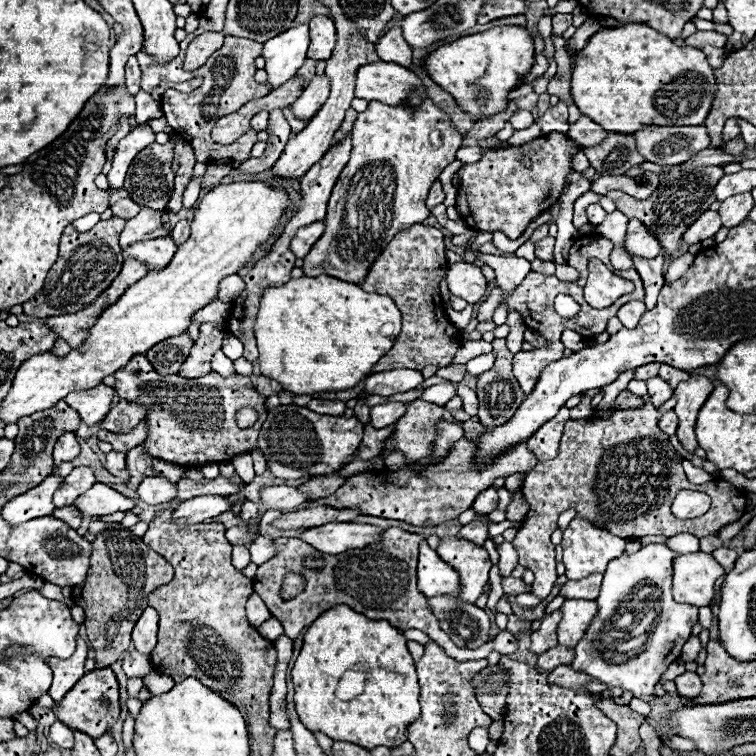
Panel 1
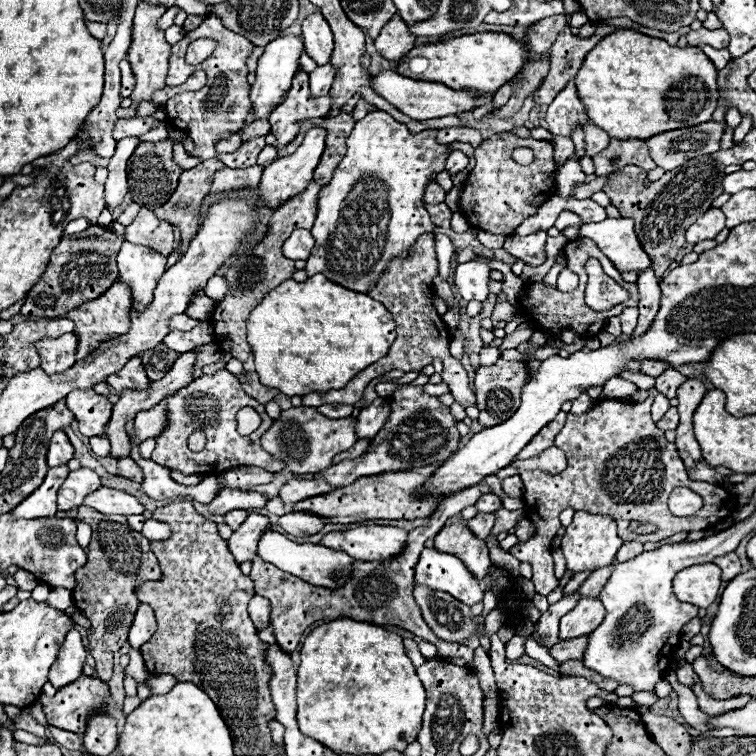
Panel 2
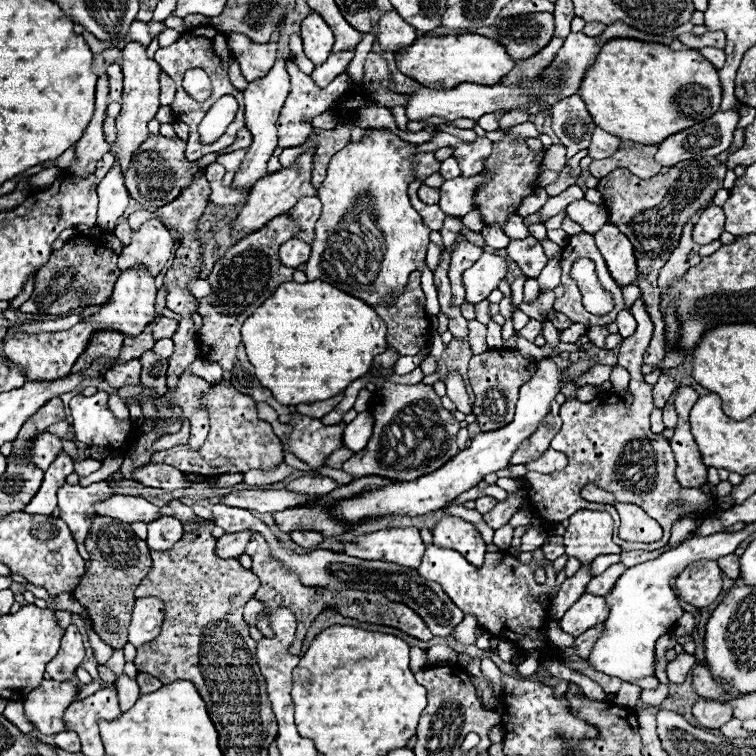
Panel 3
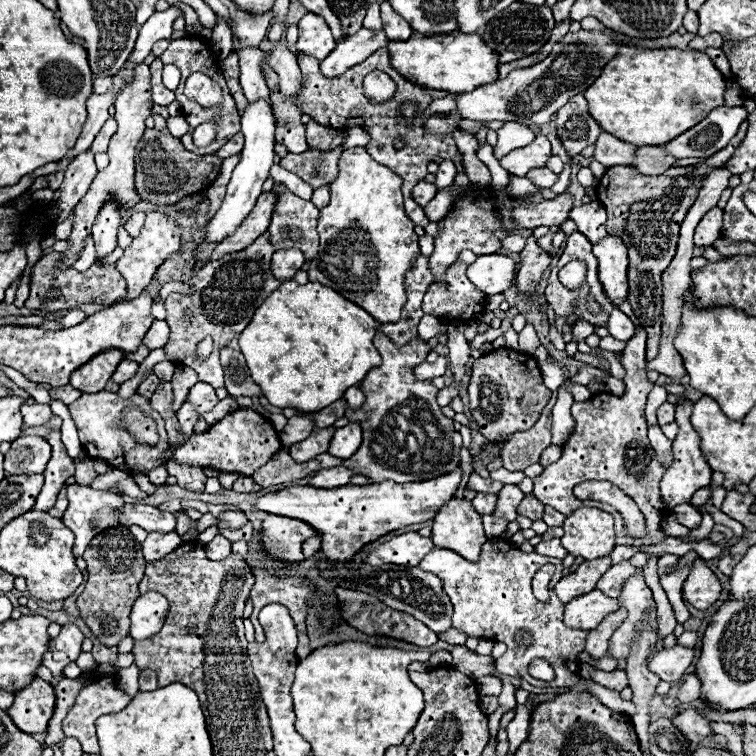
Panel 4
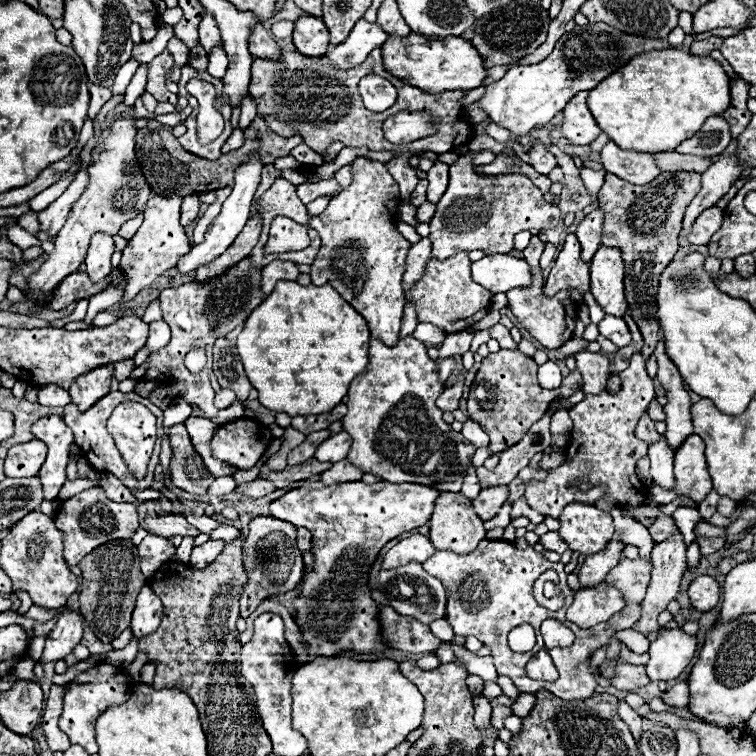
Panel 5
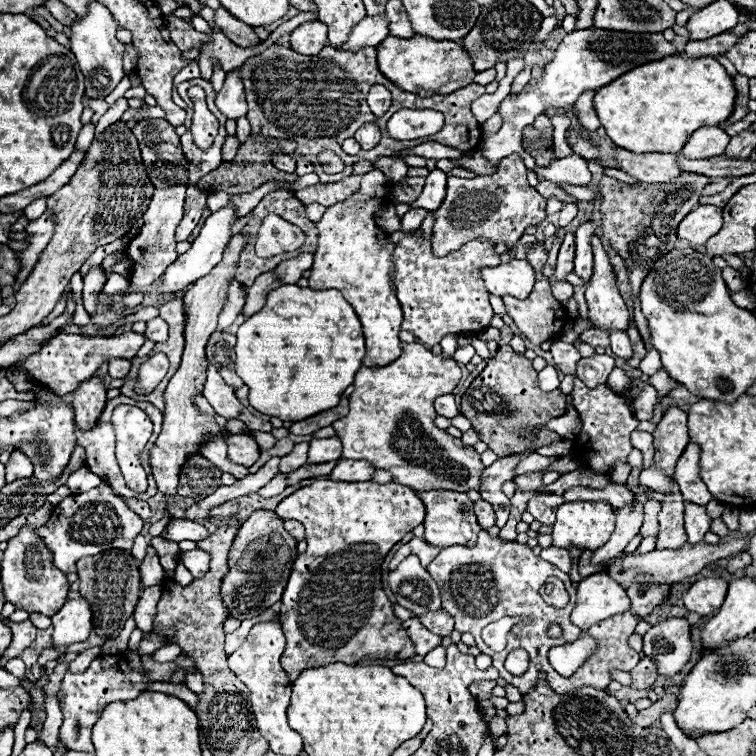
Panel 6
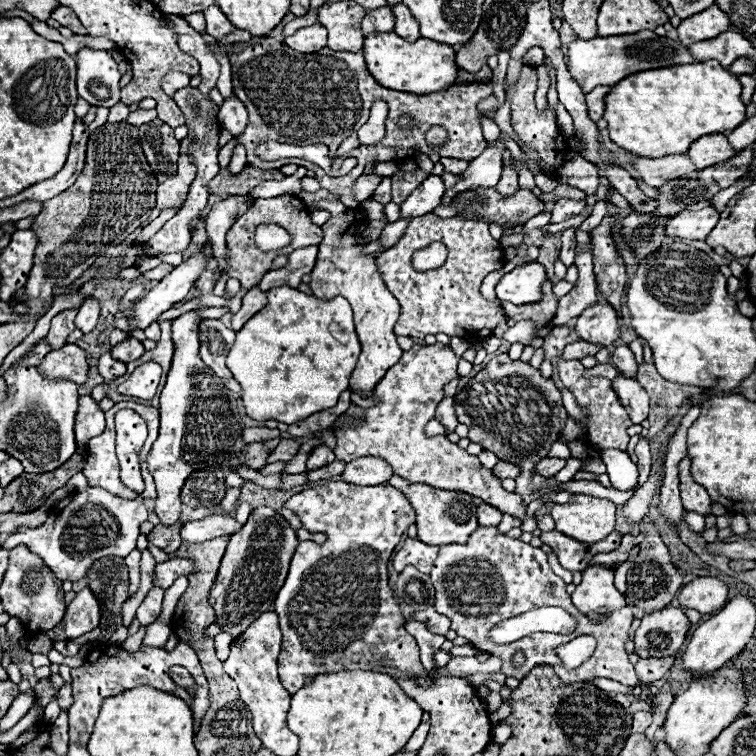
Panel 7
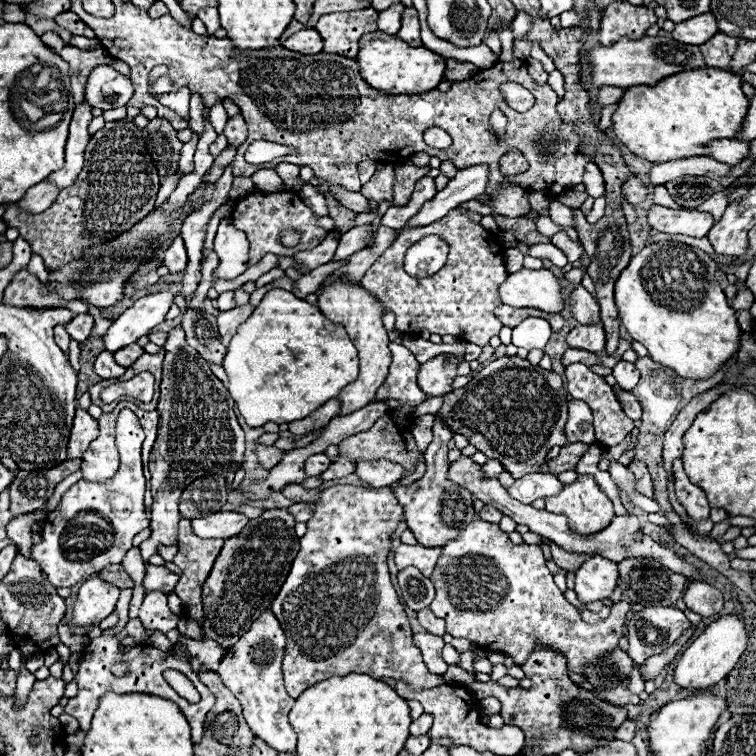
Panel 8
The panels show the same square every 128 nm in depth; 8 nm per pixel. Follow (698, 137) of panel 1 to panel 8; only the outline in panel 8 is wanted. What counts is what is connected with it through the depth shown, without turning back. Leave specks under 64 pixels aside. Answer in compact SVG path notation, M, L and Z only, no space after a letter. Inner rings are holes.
M730 138L722 140L712 140L706 144L708 148L708 158L714 158L716 162L734 166L736 162L742 162L748 158L748 142L736 142Z

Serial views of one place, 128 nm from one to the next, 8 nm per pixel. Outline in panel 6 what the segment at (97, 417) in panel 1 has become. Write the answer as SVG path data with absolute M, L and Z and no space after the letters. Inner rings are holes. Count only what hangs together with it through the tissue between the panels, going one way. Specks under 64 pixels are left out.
M120 394L118 398L112 398L112 400L108 400L108 402L106 402L106 406L104 406L104 410L102 410L102 414L100 414L100 418L98 418L98 422L96 422L90 430L80 430L80 428L76 428L76 442L78 442L78 446L82 446L82 448L86 450L86 466L90 468L90 472L98 474L98 476L102 478L102 482L106 482L108 486L112 486L112 488L114 488L120 496L124 496L124 498L140 498L140 500L148 500L150 496L154 496L154 494L156 494L156 484L154 484L154 480L150 478L150 480L148 480L148 482L150 482L148 490L146 490L146 492L142 492L142 494L138 494L138 492L130 490L130 488L124 484L124 478L122 478L120 468L118 468L118 464L116 464L116 437L114 430L112 430L112 426L110 426L110 416L112 416L114 406L120 406L120 404L124 404L124 402L134 404L134 406L140 406L140 408L142 408L142 410L146 410L150 416L160 416L160 410L158 410L156 406L146 404L146 402L138 402L138 400L132 400L132 398L128 398L128 396L122 396L122 394Z

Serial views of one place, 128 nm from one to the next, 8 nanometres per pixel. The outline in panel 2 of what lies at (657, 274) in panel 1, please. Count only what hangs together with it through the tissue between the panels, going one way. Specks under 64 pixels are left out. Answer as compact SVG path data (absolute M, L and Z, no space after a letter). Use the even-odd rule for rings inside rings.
M652 268L644 270L638 276L636 284L638 284L638 294L640 294L640 304L638 304L640 318L638 318L638 326L636 326L634 334L642 334L658 312L658 302L660 302L662 292L660 292L660 282L656 280L656 274Z

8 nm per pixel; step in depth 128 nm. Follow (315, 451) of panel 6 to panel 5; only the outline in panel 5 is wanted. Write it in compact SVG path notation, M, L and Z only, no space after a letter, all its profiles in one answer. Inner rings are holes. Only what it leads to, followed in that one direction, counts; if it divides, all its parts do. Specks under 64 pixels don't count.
M338 432L332 434L332 438L328 438L328 442L320 444L320 450L316 450L316 458L320 458L322 462L340 462L348 456L352 446L352 438L346 432Z

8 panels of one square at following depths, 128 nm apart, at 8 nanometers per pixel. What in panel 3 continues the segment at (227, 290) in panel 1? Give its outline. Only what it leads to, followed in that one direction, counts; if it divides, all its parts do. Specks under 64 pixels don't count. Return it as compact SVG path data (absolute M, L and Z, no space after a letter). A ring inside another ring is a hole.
M196 280L196 282L192 282L190 284L190 290L192 290L192 294L196 296L196 298L204 298L204 296L208 296L210 294L210 282L208 280Z

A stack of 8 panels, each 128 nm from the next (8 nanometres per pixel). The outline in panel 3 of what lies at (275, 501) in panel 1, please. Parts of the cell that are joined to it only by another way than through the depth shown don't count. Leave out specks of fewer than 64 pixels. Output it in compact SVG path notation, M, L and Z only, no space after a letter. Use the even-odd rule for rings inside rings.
M302 476L302 478L296 478L292 480L286 490L294 492L294 494L306 494L306 496L326 496L330 494L332 490L336 490L340 484L332 478L326 478L326 476Z

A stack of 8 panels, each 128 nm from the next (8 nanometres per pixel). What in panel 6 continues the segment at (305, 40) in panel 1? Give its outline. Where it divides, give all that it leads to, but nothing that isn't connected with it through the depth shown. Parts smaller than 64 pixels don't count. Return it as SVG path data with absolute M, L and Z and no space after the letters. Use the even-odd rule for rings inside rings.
M228 204L228 206L220 208L218 212L210 214L206 218L198 238L194 240L192 248L188 252L180 254L178 260L172 262L172 266L168 266L168 270L164 272L164 282L162 282L160 290L162 292L176 292L176 290L182 290L184 286L196 282L196 278L200 278L204 274L210 274L210 270L222 260L222 254L224 254L224 250L226 250L226 246L232 238L232 226L234 226L236 220L238 220L238 216L236 216L236 208L232 204Z

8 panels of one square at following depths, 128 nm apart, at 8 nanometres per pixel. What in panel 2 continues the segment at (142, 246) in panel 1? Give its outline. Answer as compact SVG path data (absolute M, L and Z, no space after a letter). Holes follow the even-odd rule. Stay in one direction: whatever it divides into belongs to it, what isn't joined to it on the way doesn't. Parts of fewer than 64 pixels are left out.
M124 240L120 254L118 254L118 268L120 268L120 278L132 286L132 300L136 302L136 310L142 310L150 300L152 300L152 290L156 288L156 282L166 270L166 256L160 252L148 248L148 246L138 246L130 244Z

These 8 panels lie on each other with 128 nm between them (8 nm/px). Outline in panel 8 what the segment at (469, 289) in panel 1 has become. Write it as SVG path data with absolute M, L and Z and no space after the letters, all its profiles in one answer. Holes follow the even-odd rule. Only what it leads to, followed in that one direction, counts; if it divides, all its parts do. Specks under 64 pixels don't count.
M522 268L510 274L500 286L500 298L512 308L540 308L544 312L554 314L558 314L564 308L560 284L556 276L546 268Z

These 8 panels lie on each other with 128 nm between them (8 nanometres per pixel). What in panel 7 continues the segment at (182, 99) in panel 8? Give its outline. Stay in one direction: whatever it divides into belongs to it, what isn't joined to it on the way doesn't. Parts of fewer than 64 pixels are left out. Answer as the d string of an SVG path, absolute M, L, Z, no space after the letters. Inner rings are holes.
M170 72L168 76L166 76L166 88L164 88L164 92L168 94L168 96L172 96L176 90L180 90L180 88L186 88L188 84L190 84L190 76L188 74L180 74L180 72ZM180 156L178 160L178 172L174 178L168 178L166 182L158 184L156 190L156 208L166 210L166 208L178 208L184 204L188 196L188 188L194 180L196 168L188 162L186 156Z

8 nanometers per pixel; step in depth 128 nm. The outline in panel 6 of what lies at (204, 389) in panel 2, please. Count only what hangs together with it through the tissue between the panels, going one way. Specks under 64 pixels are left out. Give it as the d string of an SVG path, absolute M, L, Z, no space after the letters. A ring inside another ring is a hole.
M228 434L226 444L228 444L228 460L242 464L246 468L250 468L260 456L260 448L252 434Z

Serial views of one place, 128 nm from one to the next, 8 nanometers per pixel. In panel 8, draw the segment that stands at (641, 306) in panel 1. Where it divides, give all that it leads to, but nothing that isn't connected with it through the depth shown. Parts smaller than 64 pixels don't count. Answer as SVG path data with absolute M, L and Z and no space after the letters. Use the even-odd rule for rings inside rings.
M620 360L612 370L614 370L614 376L616 376L620 388L624 388L624 390L632 390L632 388L638 384L640 372L638 372L638 368L636 368L632 362Z

